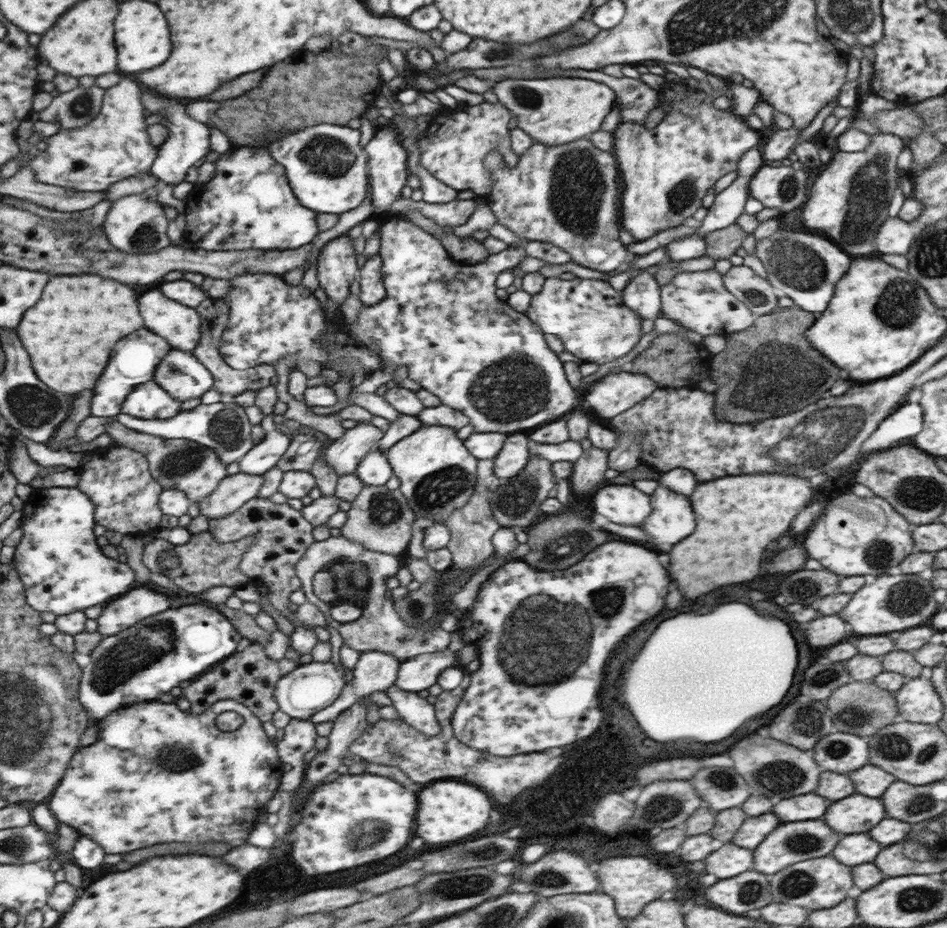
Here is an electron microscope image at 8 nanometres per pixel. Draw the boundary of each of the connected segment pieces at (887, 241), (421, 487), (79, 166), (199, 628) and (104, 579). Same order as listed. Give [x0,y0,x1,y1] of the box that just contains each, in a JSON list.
[[876,216,916,255],[388,426,477,523],[32,78,159,192],[80,602,243,719],[13,488,137,616]]

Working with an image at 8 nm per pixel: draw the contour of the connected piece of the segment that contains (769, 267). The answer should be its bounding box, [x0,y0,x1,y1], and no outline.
[755,228,849,313]

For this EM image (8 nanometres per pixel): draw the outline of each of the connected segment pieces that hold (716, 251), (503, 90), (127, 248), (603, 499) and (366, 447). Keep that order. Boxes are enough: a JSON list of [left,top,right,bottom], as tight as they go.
[[704,223,746,260],[491,78,613,146],[103,194,171,254],[591,484,651,526],[323,423,385,476]]

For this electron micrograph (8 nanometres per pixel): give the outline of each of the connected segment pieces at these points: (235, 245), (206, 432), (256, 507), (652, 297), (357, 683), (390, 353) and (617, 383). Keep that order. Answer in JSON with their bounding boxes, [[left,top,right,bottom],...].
[[186,147,319,249],[119,399,254,464],[209,498,331,642],[620,271,660,320],[310,651,402,724],[220,216,577,434],[582,369,656,419]]

